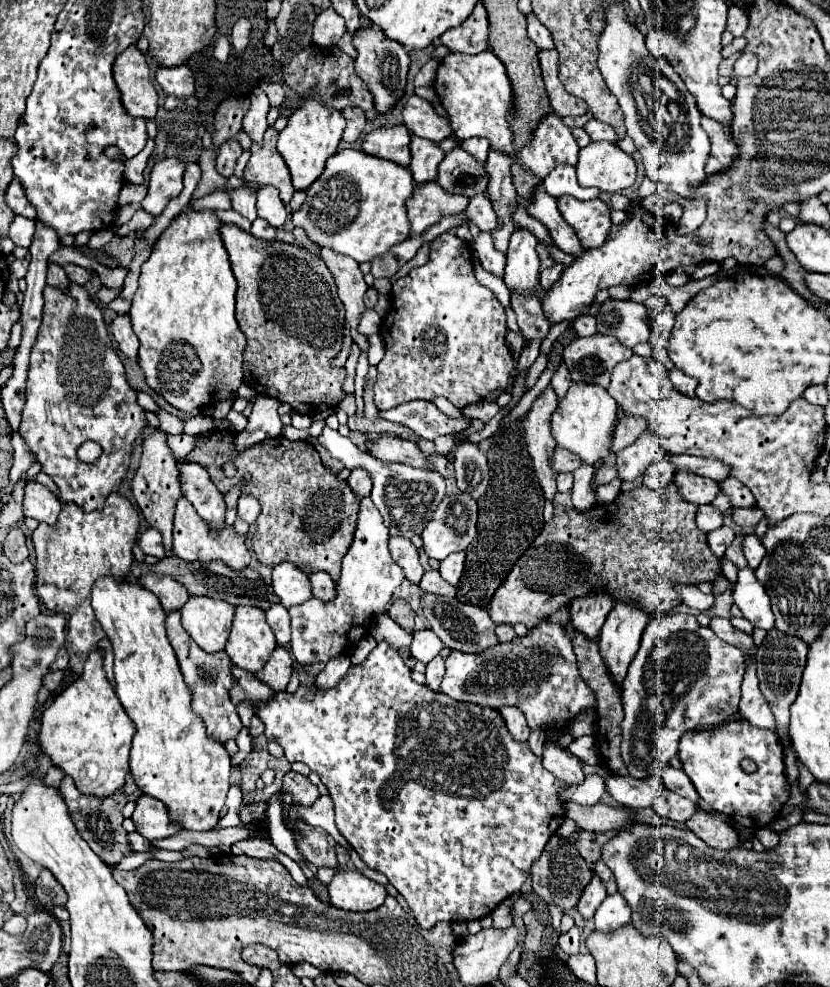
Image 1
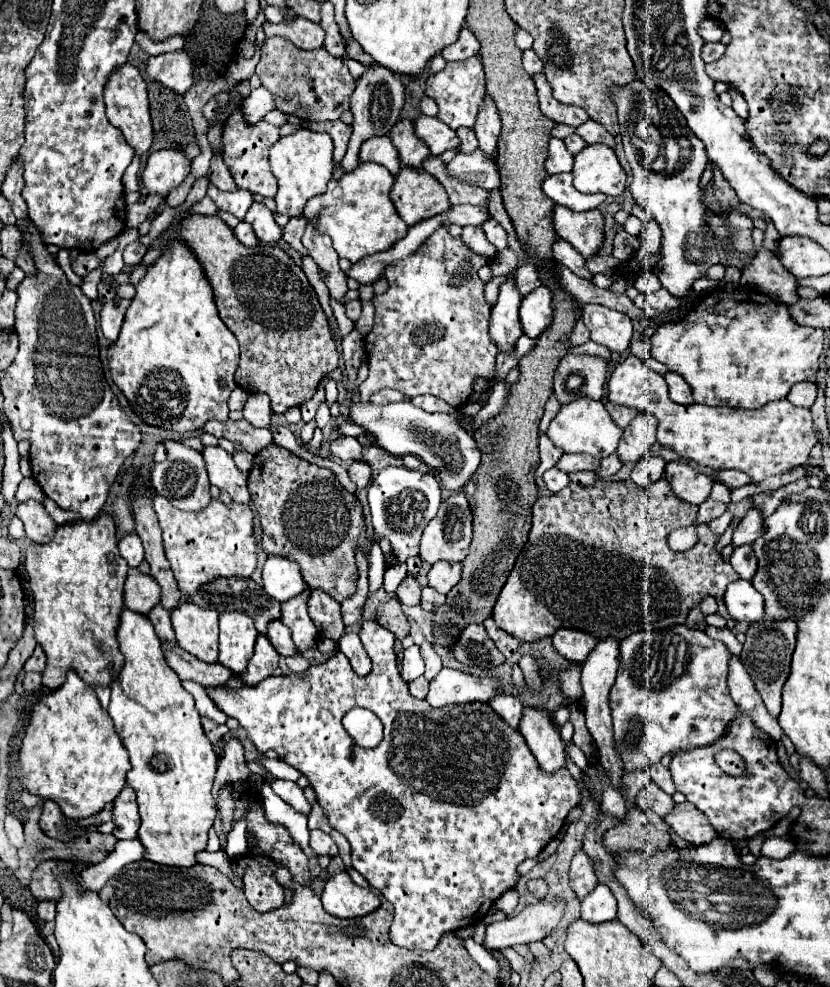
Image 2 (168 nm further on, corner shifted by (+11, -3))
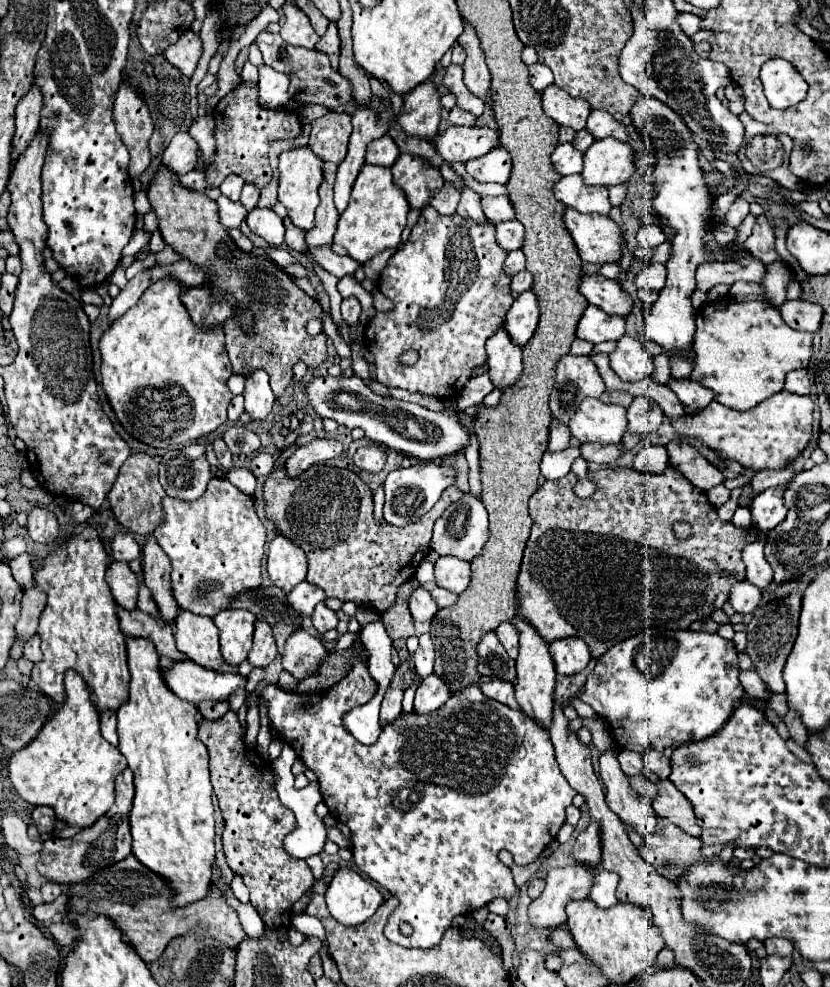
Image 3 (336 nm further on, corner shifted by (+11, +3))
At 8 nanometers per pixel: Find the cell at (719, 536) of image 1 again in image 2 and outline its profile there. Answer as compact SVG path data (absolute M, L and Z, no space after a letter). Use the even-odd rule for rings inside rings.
M724 512L720 518L712 520L712 522L708 524L708 528L710 528L710 530L716 534L716 536L722 536L722 534L728 530L730 522L732 522L732 514L730 514L730 512Z

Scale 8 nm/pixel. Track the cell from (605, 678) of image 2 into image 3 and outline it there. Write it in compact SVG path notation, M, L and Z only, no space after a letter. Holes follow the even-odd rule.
M618 750L600 756L600 776L606 784L608 808L622 820L622 824L636 830L642 838L654 834L656 814L652 810L652 800L630 788L628 776L622 772L618 762Z

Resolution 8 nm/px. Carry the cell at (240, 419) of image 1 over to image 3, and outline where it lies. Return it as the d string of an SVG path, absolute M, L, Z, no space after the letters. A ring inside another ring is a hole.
M172 278L154 282L142 294L140 302L132 306L124 318L112 322L100 338L102 388L116 418L132 438L158 450L176 444L184 446L218 430L218 426L228 420L226 408L234 398L226 386L228 376L232 376L232 366L224 348L224 332L220 328L200 330L192 324L180 302L182 288L184 286Z

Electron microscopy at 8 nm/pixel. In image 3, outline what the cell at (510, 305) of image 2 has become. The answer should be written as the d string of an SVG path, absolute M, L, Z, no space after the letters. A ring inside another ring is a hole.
M500 326L500 330L488 338L486 354L488 374L494 388L504 392L514 386L522 374L522 350L508 338L504 326Z

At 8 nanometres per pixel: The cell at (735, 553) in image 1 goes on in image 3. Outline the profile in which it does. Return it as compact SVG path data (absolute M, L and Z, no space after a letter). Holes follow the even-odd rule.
M772 488L772 490L764 490L760 496L752 500L750 506L752 524L758 530L772 530L786 518L788 508L784 506L782 494L784 494L782 488Z

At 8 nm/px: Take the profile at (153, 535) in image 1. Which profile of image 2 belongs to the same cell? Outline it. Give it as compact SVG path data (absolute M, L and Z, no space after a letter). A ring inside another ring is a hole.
M128 534L118 542L120 548L120 556L128 562L128 566L136 568L140 566L140 562L144 560L144 548L142 548L142 540L138 538L138 534Z

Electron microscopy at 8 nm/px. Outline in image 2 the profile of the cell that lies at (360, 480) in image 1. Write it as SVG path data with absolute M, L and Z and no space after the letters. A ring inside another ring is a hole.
M356 460L352 462L352 466L348 468L348 474L350 474L350 480L358 486L358 488L366 488L370 478L372 478L372 468L368 462L364 460Z

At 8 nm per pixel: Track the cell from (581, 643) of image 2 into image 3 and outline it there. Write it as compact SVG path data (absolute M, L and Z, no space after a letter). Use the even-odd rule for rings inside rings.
M562 638L550 644L550 654L556 664L556 672L562 676L578 674L590 662L590 652L580 638Z

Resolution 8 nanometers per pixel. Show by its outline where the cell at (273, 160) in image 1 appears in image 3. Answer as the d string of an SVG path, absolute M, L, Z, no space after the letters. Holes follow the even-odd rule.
M242 82L234 90L230 90L218 102L216 112L214 112L214 120L216 120L216 130L214 130L216 156L214 156L212 166L206 170L206 182L210 186L220 186L220 182L226 176L238 174L244 182L264 188L272 178L272 170L268 164L270 144L274 140L294 140L302 130L302 124L300 124L294 110L290 110L290 108L276 108L276 110L262 108L258 104L256 84L252 84L252 82Z

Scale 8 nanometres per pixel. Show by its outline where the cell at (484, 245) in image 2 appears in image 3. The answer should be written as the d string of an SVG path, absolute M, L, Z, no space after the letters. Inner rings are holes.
M464 186L460 190L460 202L458 202L458 214L466 220L474 220L474 222L486 222L482 206L480 206L480 194L476 194L472 188Z

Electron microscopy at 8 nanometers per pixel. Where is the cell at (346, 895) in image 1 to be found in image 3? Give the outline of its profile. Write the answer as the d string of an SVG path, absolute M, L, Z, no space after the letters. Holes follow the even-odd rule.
M350 866L338 868L326 890L328 910L344 926L366 922L382 902L380 890Z

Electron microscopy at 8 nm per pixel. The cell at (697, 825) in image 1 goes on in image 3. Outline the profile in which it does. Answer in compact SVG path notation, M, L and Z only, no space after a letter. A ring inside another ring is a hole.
M670 780L658 782L658 798L654 800L654 810L660 818L670 820L678 828L682 828L686 834L700 836L702 830L696 824L694 810L690 806L688 798L684 798L684 794L680 794Z

